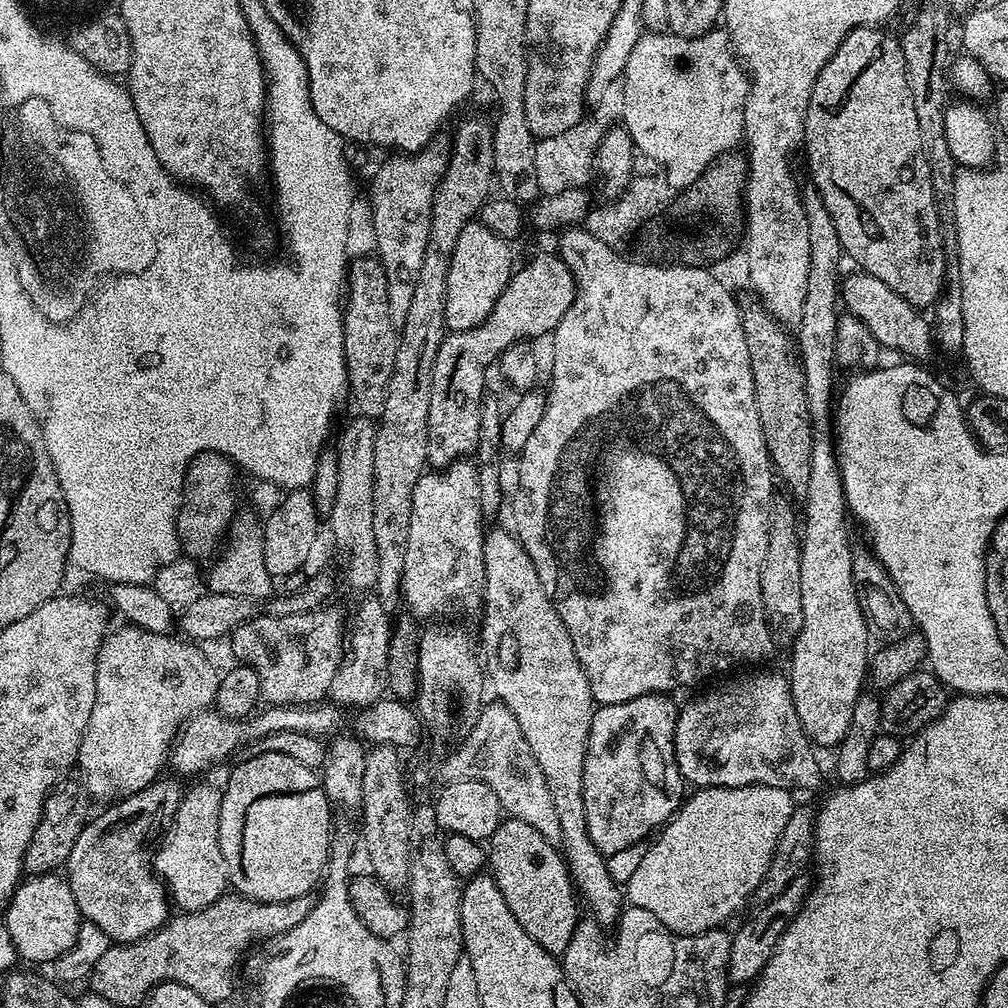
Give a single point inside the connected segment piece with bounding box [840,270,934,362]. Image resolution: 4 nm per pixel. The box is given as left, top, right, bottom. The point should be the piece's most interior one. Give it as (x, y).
(896, 323)

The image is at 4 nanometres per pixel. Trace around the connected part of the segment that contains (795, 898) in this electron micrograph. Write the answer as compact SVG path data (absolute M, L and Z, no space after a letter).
M804 874L796 876L794 882L790 882L790 886L782 890L782 894L778 894L778 898L761 903L760 909L737 932L731 933L728 979L732 984L751 985L766 966L766 962L770 962L770 954L774 954L786 926L800 913L804 899L809 894L810 880L806 877Z

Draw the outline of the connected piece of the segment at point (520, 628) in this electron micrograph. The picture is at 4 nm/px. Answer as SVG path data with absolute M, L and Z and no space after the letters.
M496 528L493 532L491 529L484 534L484 621L480 624L479 643L482 645L486 676L490 681L491 691L493 688L500 695L497 696L499 703L510 709L514 718L518 718L518 726L522 726L522 734L526 742L530 742L530 750L534 750L538 766L542 766L550 798L554 798L554 810L558 810L558 826L562 826L562 855L568 863L568 873L572 875L573 885L583 903L584 900L588 903L588 908L592 911L589 912L591 919L608 930L619 921L622 888L614 882L614 878L610 878L607 859L598 850L598 846L590 842L590 834L586 830L582 774L594 711L590 682L586 678L586 670L582 670L578 662L578 654L574 654L574 642L570 642L570 634L562 618L558 618L558 610L554 610L546 590L542 590L542 578L538 578L538 570L534 570L530 554L526 554L520 541L505 528Z

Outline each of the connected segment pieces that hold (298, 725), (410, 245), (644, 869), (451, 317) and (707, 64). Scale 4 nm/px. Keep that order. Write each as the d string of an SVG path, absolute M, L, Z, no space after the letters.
M321 702L319 704L278 704L265 707L265 709L265 712L263 710L257 711L243 720L231 720L226 716L221 716L215 710L197 712L180 729L170 749L170 768L172 764L174 771L181 772L181 774L176 773L181 777L196 776L199 772L204 772L207 768L212 768L215 764L222 763L231 752L234 752L234 754L239 753L249 742L260 741L262 737L276 734L282 730L301 732L302 734L321 738L331 737L333 734L341 731L341 709L331 702Z
M429 146L411 154L389 155L392 157L373 174L372 185L368 188L368 200L372 203L372 232L376 235L374 252L385 271L390 318L397 330L403 328L410 311L418 270L422 270L426 242L430 238L432 199L448 168L448 152L436 147Z
M743 784L740 788L701 788L693 791L693 793L693 796L691 793L691 795L681 803L676 815L659 829L658 835L648 844L646 858L642 858L642 862L638 866L638 871L628 879L626 885L626 900L631 907L650 910L650 914L654 914L654 918L658 918L658 922L662 922L670 931L677 932L680 936L696 936L699 932L708 932L712 928L727 925L727 920L730 919L735 912L743 910L744 903L747 902L748 896L749 900L755 897L756 888L764 880L772 857L776 855L778 838L782 838L782 830L786 830L786 822L790 822L790 814L794 807L794 801L792 801L791 796L793 793L784 786Z
M473 222L462 230L446 274L444 322L451 331L470 330L494 310L498 294L502 294L514 271L512 252L508 248L511 248L509 241L494 234L485 224Z
M667 30L649 31L648 33L641 34L638 38L638 42L634 46L634 50L630 50L630 59L626 62L626 70L622 77L622 85L623 84L623 131L628 132L635 151L639 153L643 159L658 162L660 170L666 174L666 178L674 190L688 189L689 186L719 158L719 156L729 155L729 153L735 149L732 147L734 147L736 143L739 145L744 139L744 107L746 106L746 98L748 97L748 74L744 71L740 61L736 59L733 53L727 31L713 30L702 34L701 37L692 38L673 36L671 32Z

